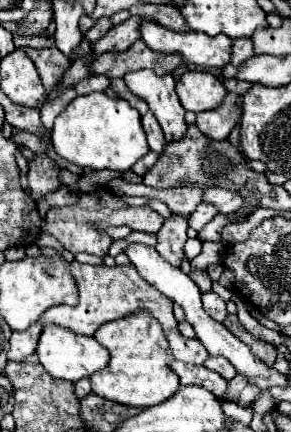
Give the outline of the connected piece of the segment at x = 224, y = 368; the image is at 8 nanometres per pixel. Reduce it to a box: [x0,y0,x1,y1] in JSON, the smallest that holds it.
[203,357,237,381]

